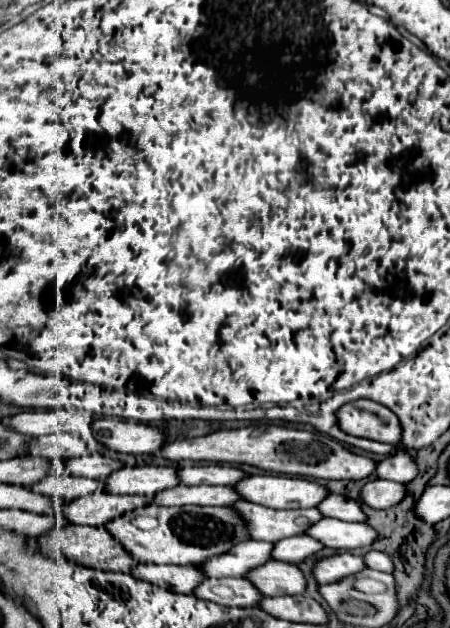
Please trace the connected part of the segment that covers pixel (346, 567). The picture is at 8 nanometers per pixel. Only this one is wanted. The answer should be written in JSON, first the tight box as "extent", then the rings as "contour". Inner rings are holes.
{"extent":[315,554,367,584],"contour":[[[335,554],[329,558],[323,558],[315,564],[315,578],[319,584],[331,584],[337,580],[343,580],[347,576],[353,576],[357,572],[367,570],[367,564],[361,556],[353,554]]]}

